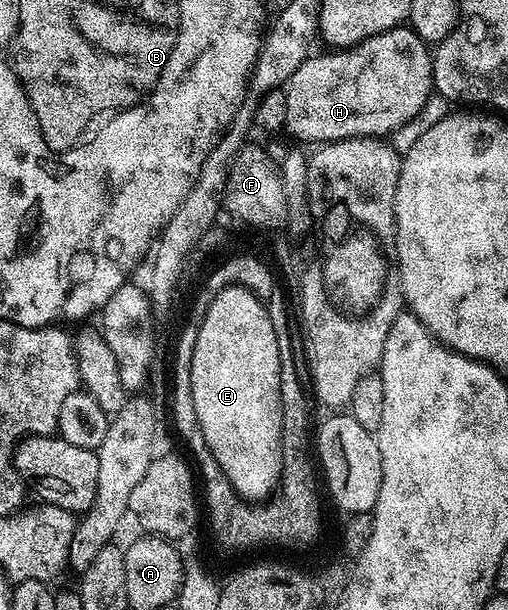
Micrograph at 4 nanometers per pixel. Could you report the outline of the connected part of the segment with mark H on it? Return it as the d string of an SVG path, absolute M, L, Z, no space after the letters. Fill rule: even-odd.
M408 26L375 34L354 48L329 50L326 53L326 56L310 55L283 87L287 98L285 128L301 140L314 140L314 145L320 146L330 140L346 140L356 136L388 137L411 122L411 118L415 118L429 97L434 95L434 53L430 45Z

